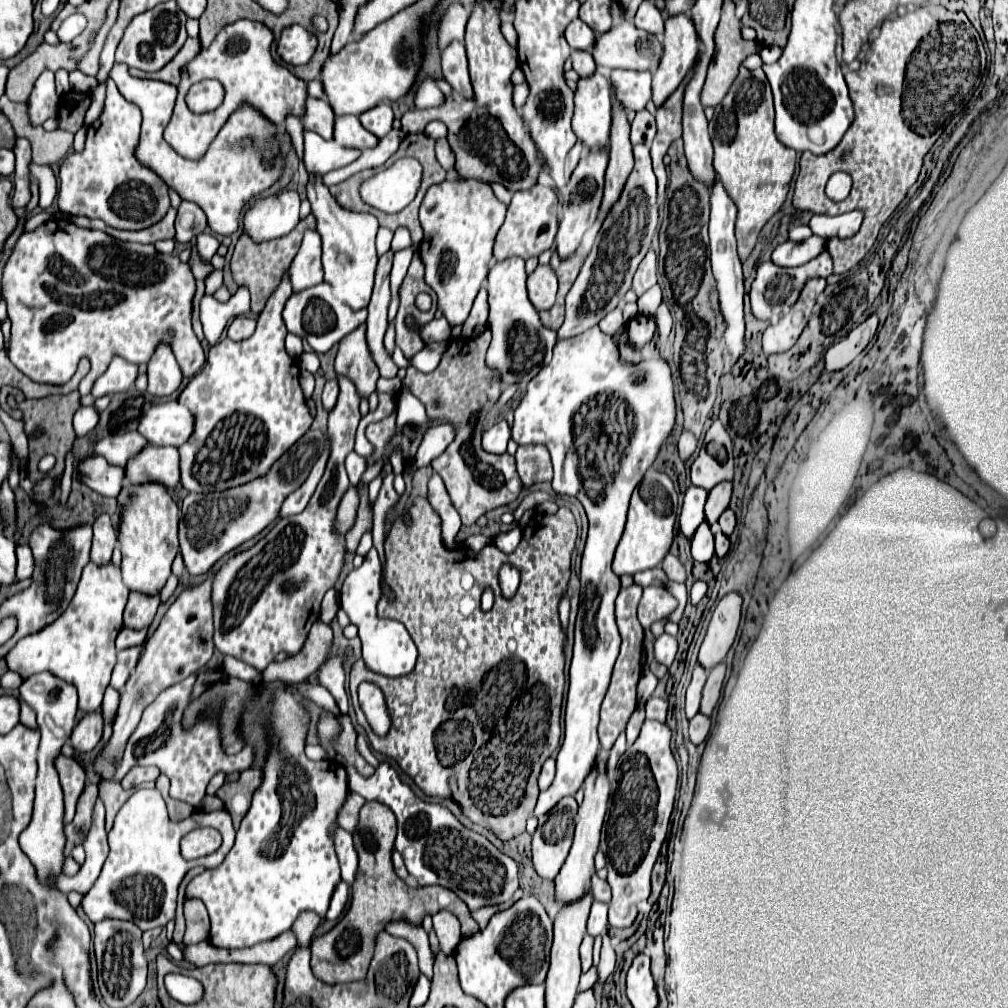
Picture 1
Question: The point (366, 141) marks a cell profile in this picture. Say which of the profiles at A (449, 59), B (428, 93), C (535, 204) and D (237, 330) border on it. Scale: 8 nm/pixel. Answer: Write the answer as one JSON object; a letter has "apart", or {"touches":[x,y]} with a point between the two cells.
{"A":"apart","B":"apart","C":"apart","D":"apart"}

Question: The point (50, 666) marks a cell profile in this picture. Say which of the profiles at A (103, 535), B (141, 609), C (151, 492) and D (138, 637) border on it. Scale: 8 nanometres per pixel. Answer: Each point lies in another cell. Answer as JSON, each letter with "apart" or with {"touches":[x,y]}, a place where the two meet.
{"A":{"touches":[99,563]},"B":{"touches":[124,608]},"C":{"touches":[122,580]},"D":{"touches":[115,639]}}

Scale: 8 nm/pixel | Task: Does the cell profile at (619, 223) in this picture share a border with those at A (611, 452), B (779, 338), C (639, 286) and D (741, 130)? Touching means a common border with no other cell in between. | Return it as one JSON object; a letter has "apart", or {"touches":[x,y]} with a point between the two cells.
{"A":{"touches":[583,331]},"B":"apart","C":{"touches":[638,266]},"D":"apart"}

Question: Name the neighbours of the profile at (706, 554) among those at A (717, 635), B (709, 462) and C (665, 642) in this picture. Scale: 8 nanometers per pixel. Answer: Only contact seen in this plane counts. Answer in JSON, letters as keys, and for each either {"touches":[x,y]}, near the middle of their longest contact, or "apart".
{"A":"apart","B":"apart","C":"apart"}

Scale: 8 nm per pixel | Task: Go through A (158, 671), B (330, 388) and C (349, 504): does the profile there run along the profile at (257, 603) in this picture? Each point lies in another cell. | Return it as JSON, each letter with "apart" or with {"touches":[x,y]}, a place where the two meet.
{"A":{"touches":[212,613]},"B":{"touches":[338,394]},"C":{"touches":[336,512]}}

